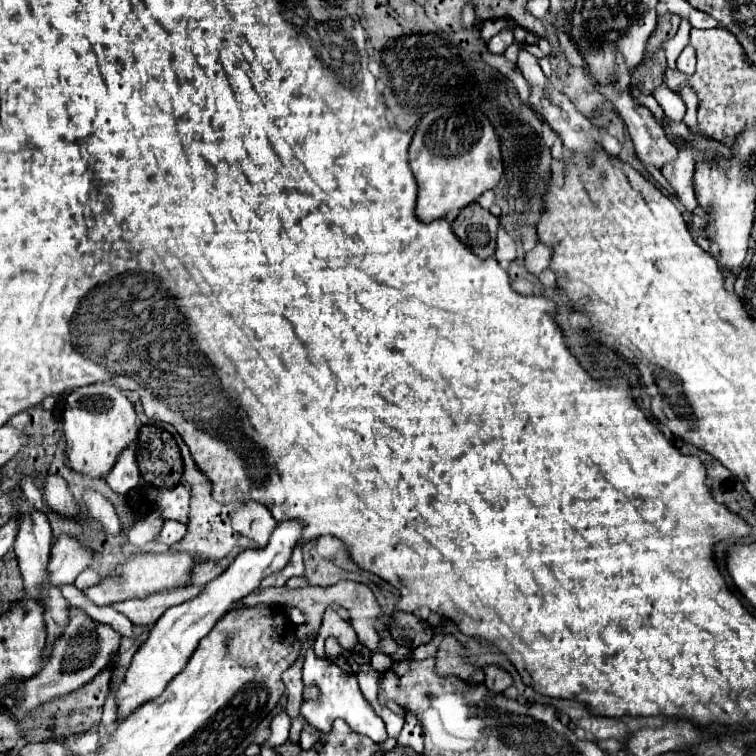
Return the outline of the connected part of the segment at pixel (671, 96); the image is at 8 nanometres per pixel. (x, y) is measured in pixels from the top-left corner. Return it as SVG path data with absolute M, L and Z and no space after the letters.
M660 86L660 88L654 92L654 98L656 98L658 104L662 106L662 110L664 110L664 114L666 114L668 120L672 120L672 122L682 122L684 112L686 112L686 106L684 106L682 98L680 98L676 92L672 92L672 90L666 88L666 86Z

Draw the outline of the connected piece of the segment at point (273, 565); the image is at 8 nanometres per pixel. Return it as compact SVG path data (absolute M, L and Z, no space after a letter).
M300 520L278 522L264 548L240 552L234 558L234 562L220 576L216 576L204 584L202 592L196 598L192 598L184 604L172 606L160 616L160 620L150 630L148 640L134 654L130 668L126 672L126 678L116 692L116 702L118 702L122 716L128 716L128 712L136 710L140 704L160 696L160 692L164 692L166 684L178 672L182 672L182 668L190 660L192 652L196 650L200 638L204 638L214 628L214 624L232 608L232 604L236 604L240 598L248 596L250 592L256 592L256 588L260 586L260 582L264 578L280 572L288 564L288 560L292 558L292 550L296 548L296 544L302 536L302 530L304 530L304 524Z

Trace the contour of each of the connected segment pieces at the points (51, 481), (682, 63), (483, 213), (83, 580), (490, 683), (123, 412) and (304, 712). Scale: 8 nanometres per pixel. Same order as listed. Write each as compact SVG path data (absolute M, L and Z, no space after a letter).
M50 476L44 480L44 498L48 502L48 506L58 512L58 514L66 514L72 516L78 512L76 500L72 498L66 482L60 476Z
M686 46L686 48L682 50L682 54L678 56L678 70L684 72L684 74L692 74L692 72L694 72L694 66L696 66L694 48L692 48L692 46Z
M472 202L460 210L458 218L452 222L452 230L470 246L482 246L496 238L498 218L490 210L484 210L478 202Z
M86 568L86 570L82 570L80 572L80 576L76 578L76 586L82 590L82 588L86 588L86 586L92 586L92 584L98 584L98 572L96 570L92 570L92 568Z
M486 666L484 672L486 672L484 684L486 684L492 692L504 692L504 690L512 684L512 676L510 676L506 670L502 670L500 666Z
M96 384L76 388L66 398L64 408L64 440L68 464L72 470L100 478L108 474L118 458L118 454L134 444L138 434L136 412L126 394L112 384Z
M310 648L306 652L306 660L303 662L302 667L302 680L306 684L316 684L320 688L320 698L318 702L304 702L302 708L300 708L300 716L310 724L314 726L316 730L320 730L322 734L326 734L328 730L332 730L332 722L336 718L344 720L354 732L358 734L364 734L368 738L372 738L376 744L382 744L388 734L386 734L386 726L382 722L382 718L374 712L374 708L366 702L366 698L362 696L360 688L358 688L358 680L354 674L348 674L344 672L342 668L338 668L334 662L330 660L322 660L322 658L316 658L314 650Z

